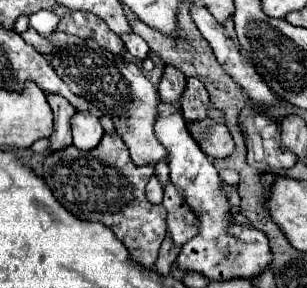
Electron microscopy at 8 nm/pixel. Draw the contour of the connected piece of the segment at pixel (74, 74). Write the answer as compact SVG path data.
M28 27L28 31L22 33L22 39L48 59L56 75L64 79L64 83L72 89L72 93L84 97L86 101L96 105L104 115L112 117L116 133L126 143L130 157L136 165L158 163L168 157L166 149L154 137L158 91L136 67L136 63L108 53L104 47L96 45L96 41L92 39L72 37L62 31L54 31L48 37L40 37L32 27Z

